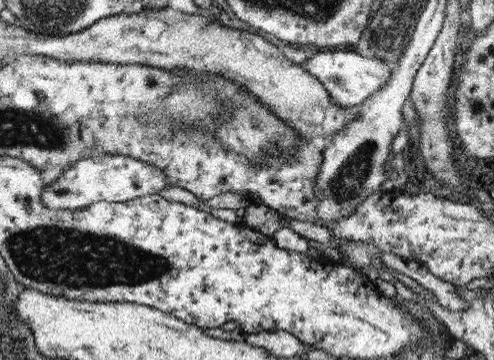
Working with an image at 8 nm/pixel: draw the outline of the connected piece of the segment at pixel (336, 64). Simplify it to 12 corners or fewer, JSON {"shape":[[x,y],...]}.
{"shape":[[331,49],[301,64],[337,107],[363,104],[391,66]]}

